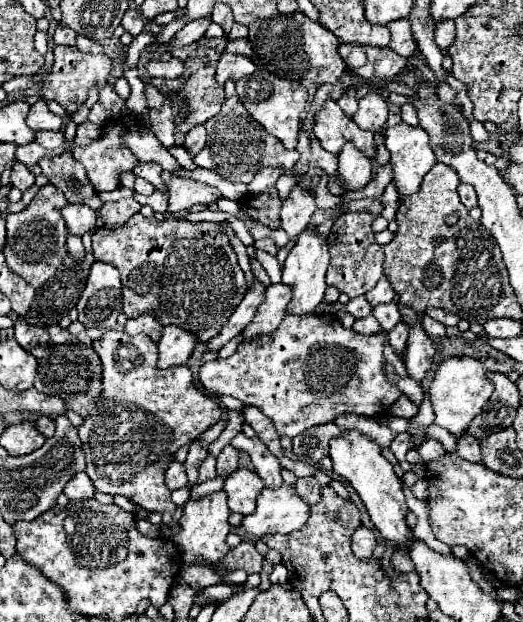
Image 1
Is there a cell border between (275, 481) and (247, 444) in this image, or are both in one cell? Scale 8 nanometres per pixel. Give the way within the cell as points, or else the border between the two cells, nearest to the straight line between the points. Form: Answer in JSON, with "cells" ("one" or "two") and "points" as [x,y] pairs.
{"cells":"one","points":[[276,479],[266,465]]}

